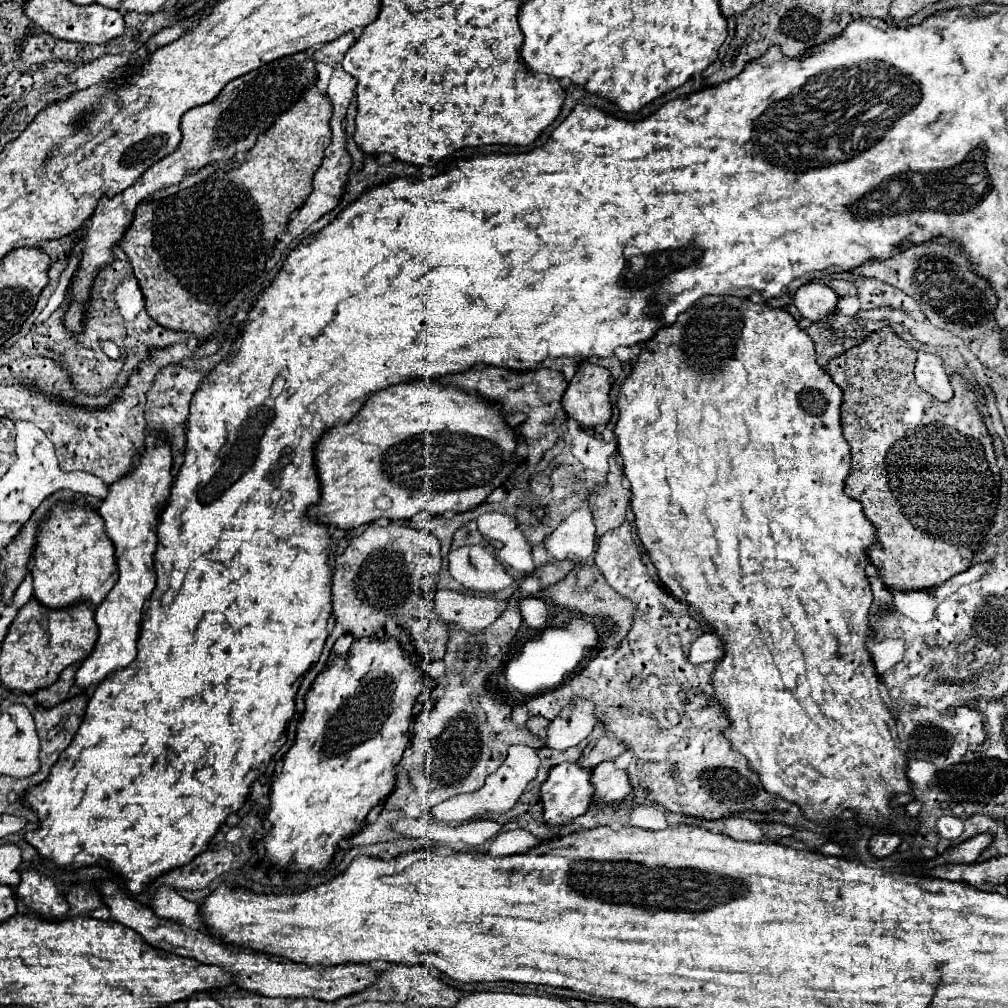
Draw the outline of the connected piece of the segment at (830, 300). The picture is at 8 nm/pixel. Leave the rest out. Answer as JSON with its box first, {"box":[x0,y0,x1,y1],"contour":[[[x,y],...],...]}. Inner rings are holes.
{"box":[794,282,836,322],"contour":[[[808,282],[794,294],[794,306],[812,322],[826,322],[826,318],[834,314],[836,300],[836,292],[820,282]]]}

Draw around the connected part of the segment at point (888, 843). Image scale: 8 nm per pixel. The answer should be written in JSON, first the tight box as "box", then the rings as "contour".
{"box":[870,834,900,858],"contour":[[[874,834],[870,838],[870,852],[876,858],[886,858],[896,852],[900,846],[900,836],[898,834]]]}

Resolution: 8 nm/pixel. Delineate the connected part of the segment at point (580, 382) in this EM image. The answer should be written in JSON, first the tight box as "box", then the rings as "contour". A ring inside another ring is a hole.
{"box":[562,362,612,428],"contour":[[[580,362],[576,376],[568,382],[562,396],[562,408],[582,428],[606,424],[612,416],[610,406],[610,372],[602,366]]]}

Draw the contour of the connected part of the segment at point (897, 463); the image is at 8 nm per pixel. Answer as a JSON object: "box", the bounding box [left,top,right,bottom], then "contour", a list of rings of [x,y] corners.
{"box":[824,326,1000,590],"contour":[[[884,326],[876,332],[872,332],[866,340],[862,340],[858,346],[842,352],[840,356],[832,358],[826,366],[824,372],[828,376],[832,376],[832,380],[842,388],[844,396],[842,396],[842,404],[840,404],[840,424],[844,430],[844,438],[850,444],[850,452],[852,452],[852,468],[850,474],[846,476],[846,486],[844,492],[858,500],[862,504],[864,516],[872,522],[872,526],[876,528],[876,542],[868,548],[868,558],[870,562],[878,568],[880,578],[884,580],[886,586],[892,586],[896,590],[922,590],[928,586],[936,586],[948,578],[952,578],[954,574],[960,574],[964,570],[968,570],[974,552],[980,548],[984,534],[990,530],[992,526],[992,518],[996,512],[996,504],[998,504],[998,492],[1000,492],[1000,468],[996,466],[996,456],[994,456],[994,448],[992,448],[992,436],[988,434],[984,422],[982,422],[982,414],[978,412],[978,402],[984,398],[984,394],[976,388],[972,390],[972,386],[962,380],[960,376],[952,376],[952,388],[954,388],[954,398],[948,402],[938,402],[934,396],[930,396],[928,392],[924,392],[916,380],[914,380],[914,362],[916,362],[916,350],[902,340],[900,336],[894,334],[894,330],[890,326]]]}

